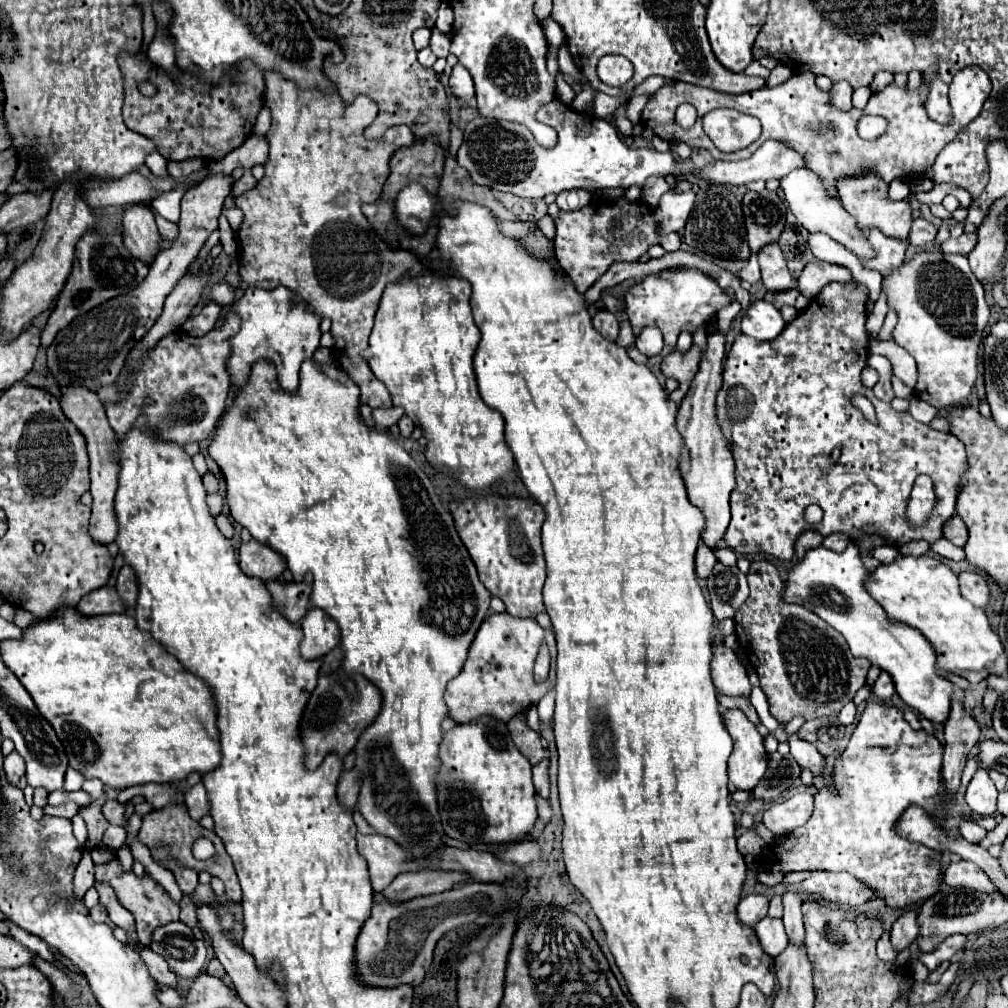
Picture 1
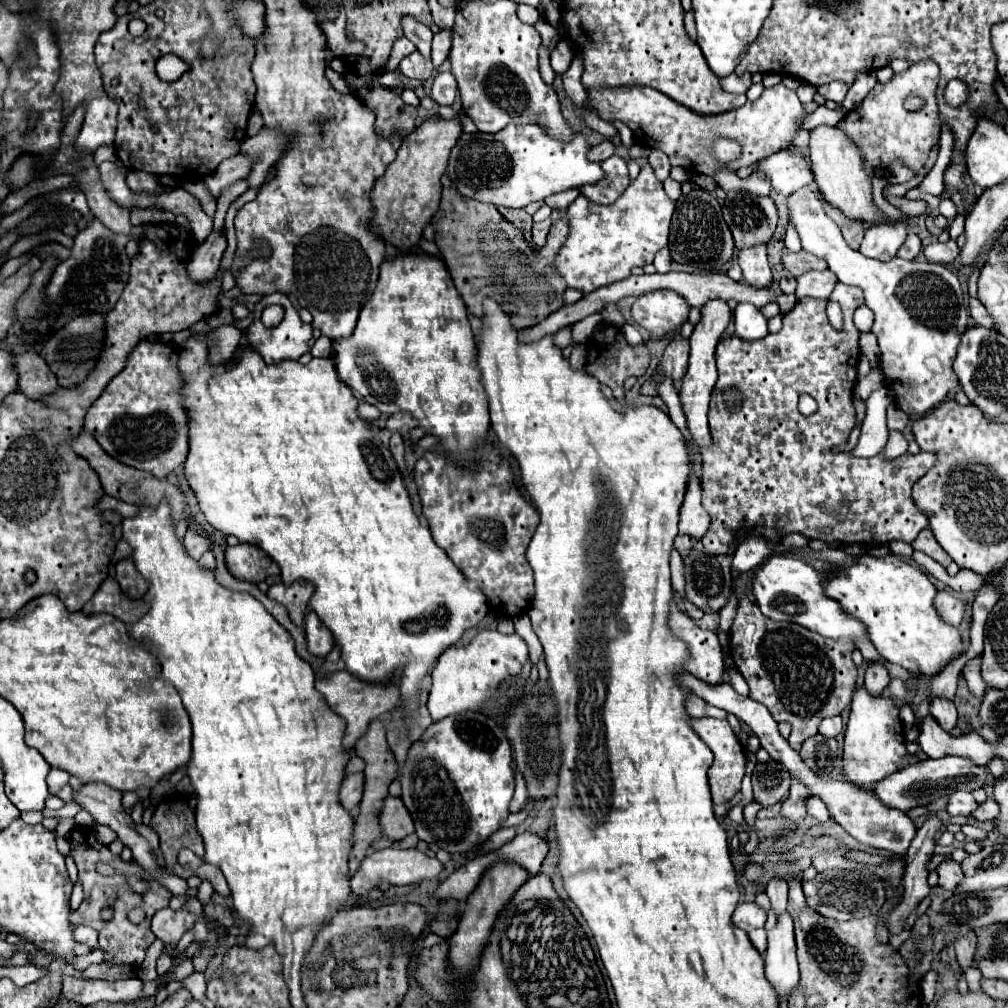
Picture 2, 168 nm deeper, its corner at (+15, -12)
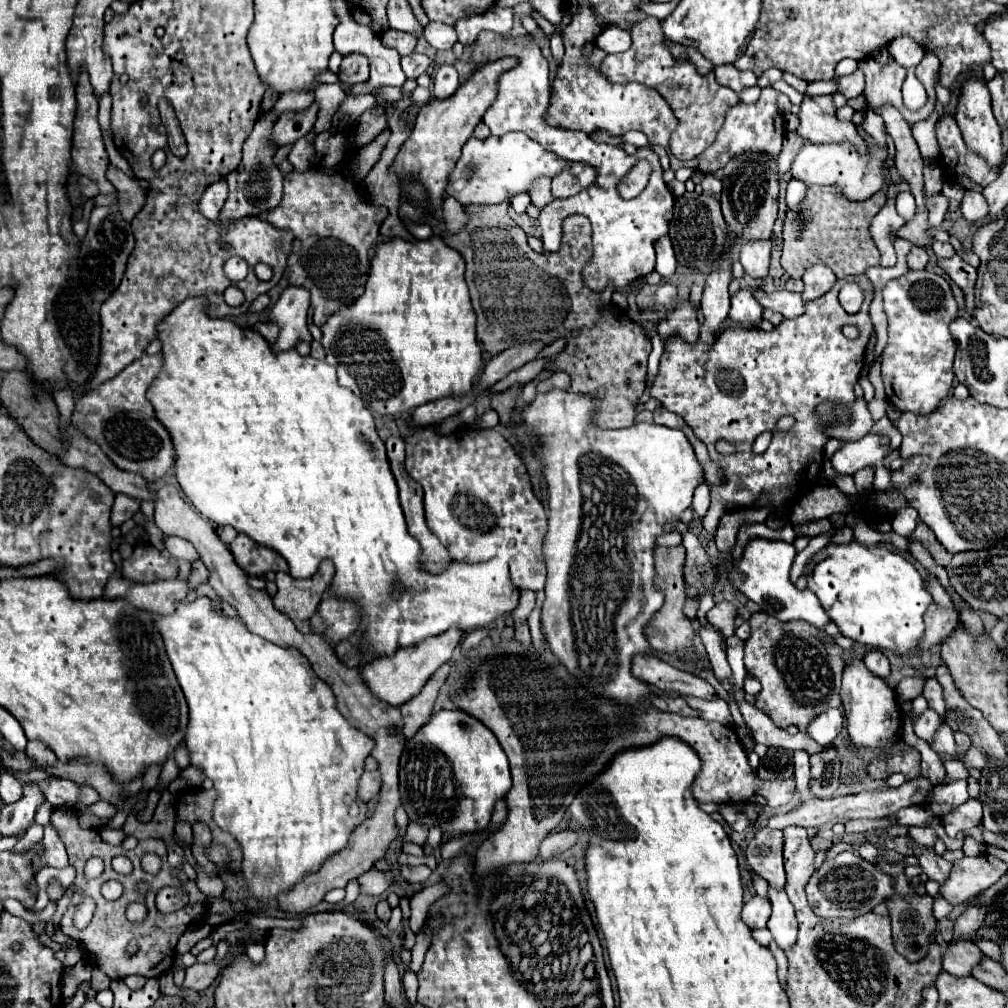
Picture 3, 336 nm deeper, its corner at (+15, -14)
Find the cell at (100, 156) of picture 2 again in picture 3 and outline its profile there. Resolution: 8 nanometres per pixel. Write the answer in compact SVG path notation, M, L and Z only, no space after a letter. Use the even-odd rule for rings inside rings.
M104 93L100 97L100 113L98 113L98 121L102 129L110 129L110 93Z

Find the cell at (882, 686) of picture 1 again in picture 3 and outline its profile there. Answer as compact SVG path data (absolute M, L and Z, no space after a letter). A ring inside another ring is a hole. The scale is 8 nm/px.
M876 649L868 651L868 653L864 655L864 663L866 663L866 667L868 667L874 675L878 675L878 677L882 677L882 679L886 679L888 673L890 673L888 657L886 657L882 651L876 651Z

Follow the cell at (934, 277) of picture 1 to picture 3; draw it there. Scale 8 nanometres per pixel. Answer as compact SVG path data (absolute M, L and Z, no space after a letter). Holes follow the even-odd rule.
M908 271L904 277L890 281L882 289L882 297L884 297L884 311L888 315L888 345L882 353L882 379L886 385L886 397L900 411L928 415L936 411L940 403L948 397L954 381L952 361L956 353L956 343L948 331L948 323L958 317L958 307L952 297L950 285L936 273Z

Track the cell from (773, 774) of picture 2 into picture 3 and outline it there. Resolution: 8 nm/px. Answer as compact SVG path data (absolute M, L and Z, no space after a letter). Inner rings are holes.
M768 747L768 753L760 759L758 775L762 779L788 779L794 775L792 751L782 747Z

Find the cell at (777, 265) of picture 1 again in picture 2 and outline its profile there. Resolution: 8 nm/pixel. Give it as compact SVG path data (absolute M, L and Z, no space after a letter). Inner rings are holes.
M766 245L742 249L738 253L738 265L744 273L744 281L756 289L772 285L772 271L766 259Z

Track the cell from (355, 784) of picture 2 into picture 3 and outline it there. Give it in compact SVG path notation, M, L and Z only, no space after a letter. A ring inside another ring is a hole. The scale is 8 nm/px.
M366 771L360 779L360 789L358 789L358 797L362 801L370 801L380 793L382 787L382 779L380 779L380 771Z

